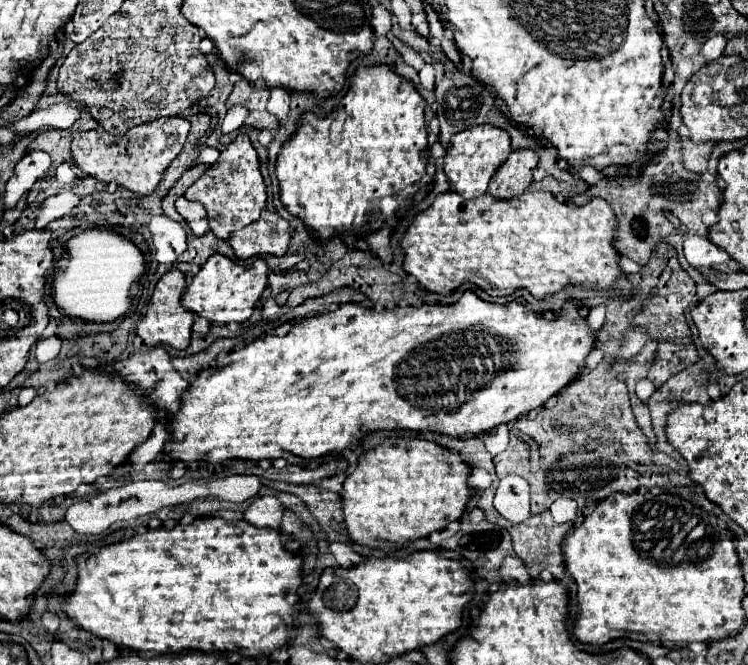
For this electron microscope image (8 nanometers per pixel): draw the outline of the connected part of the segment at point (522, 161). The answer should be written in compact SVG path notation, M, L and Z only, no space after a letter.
M531 149L513 151L491 179L487 193L497 199L513 199L525 193L525 189L533 181L533 169L537 167L537 159L537 153Z

